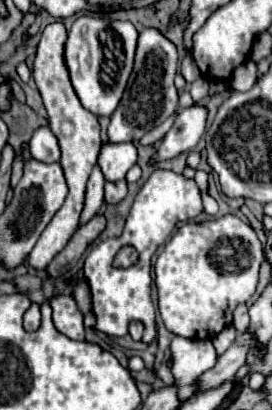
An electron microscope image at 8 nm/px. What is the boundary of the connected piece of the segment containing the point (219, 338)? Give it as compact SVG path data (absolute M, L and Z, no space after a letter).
M230 324L226 326L220 334L216 334L216 338L212 340L214 342L214 348L216 348L216 354L224 354L228 350L228 346L232 346L232 342L236 340L236 328Z

